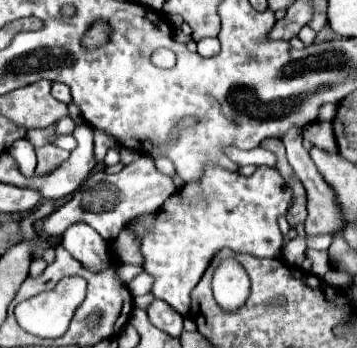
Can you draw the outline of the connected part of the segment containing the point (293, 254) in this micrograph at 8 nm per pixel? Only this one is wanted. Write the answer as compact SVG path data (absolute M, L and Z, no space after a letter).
M297 225L295 227L297 231L297 236L289 241L282 249L283 251L283 260L290 266L300 267L303 261L305 260L305 252L307 249L306 245L306 233L304 231L304 225Z

